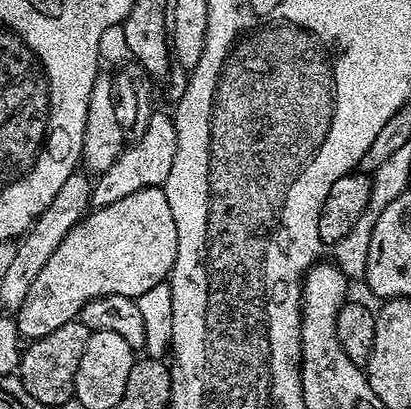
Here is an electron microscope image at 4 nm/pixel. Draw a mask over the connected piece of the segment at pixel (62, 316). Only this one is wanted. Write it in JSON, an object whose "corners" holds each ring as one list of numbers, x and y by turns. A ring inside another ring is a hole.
{"corners":[[162,187,136,189,136,193,120,197,120,201,112,201,112,205,94,207,81,223,70,230,68,237,56,245,56,253,44,261,44,269,40,269,36,281,32,281,32,289,28,289,28,297,24,297,24,305,20,305,16,313,23,340,33,341,48,337,48,333,56,333,60,325,78,319,84,305,96,297,119,295,138,300,152,289,152,285,169,280,177,252,176,221,172,221,172,208,168,206,168,197]]}

